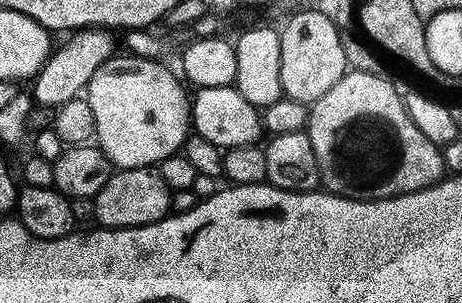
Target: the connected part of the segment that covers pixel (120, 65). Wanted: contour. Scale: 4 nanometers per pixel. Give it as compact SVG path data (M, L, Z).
M123 54L100 65L84 92L88 105L92 105L92 117L96 117L96 143L115 168L154 167L185 148L192 134L192 95L187 84L165 67L165 62Z

